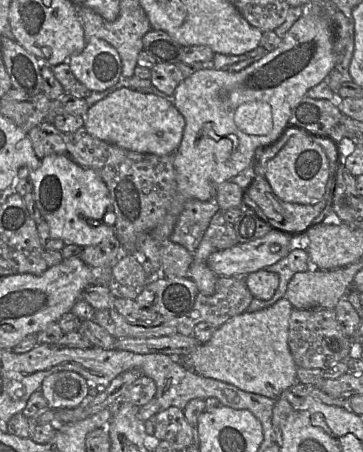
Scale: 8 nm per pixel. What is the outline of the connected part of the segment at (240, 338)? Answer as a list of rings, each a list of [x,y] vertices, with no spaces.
[[[283,297],[269,307],[256,312],[245,311],[231,318],[217,328],[208,342],[201,343],[190,354],[182,357],[183,365],[198,375],[220,380],[243,391],[277,400],[285,390],[297,382],[297,366],[288,345],[289,321],[292,309],[291,303]]]

